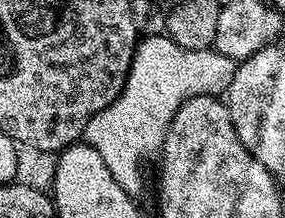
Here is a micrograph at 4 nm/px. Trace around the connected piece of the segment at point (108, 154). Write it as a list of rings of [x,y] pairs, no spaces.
[[[146,35],[136,43],[129,76],[121,96],[89,120],[83,140],[94,148],[127,195],[137,198],[143,190],[143,162],[162,149],[173,116],[187,98],[208,93],[224,95],[231,87],[238,63],[214,50],[183,49],[168,35]]]

